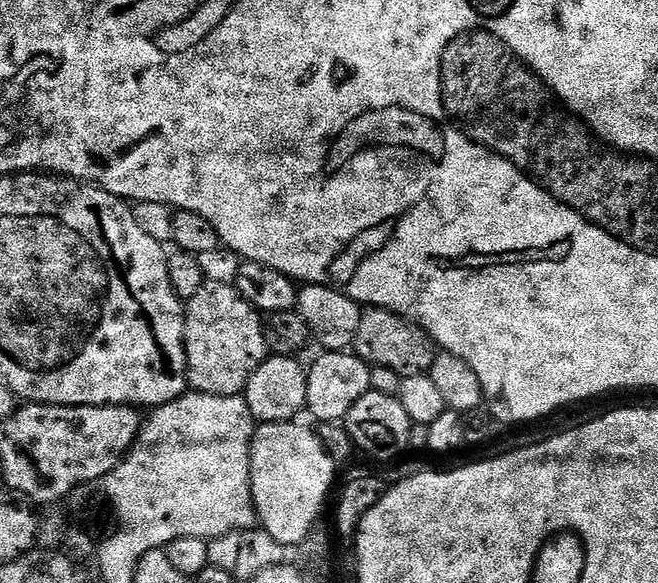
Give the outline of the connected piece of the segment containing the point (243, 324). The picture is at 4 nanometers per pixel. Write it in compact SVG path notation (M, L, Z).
M207 281L194 298L187 301L184 322L184 349L188 352L188 383L195 391L215 396L239 396L248 387L258 366L270 355L270 336L265 321L235 284Z

